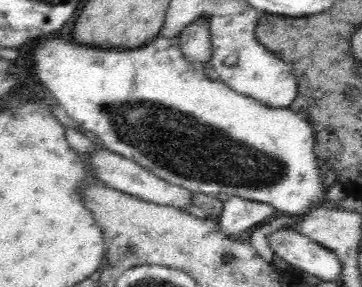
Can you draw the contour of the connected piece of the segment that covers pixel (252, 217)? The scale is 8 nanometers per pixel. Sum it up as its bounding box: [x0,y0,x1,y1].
[217,197,276,238]

